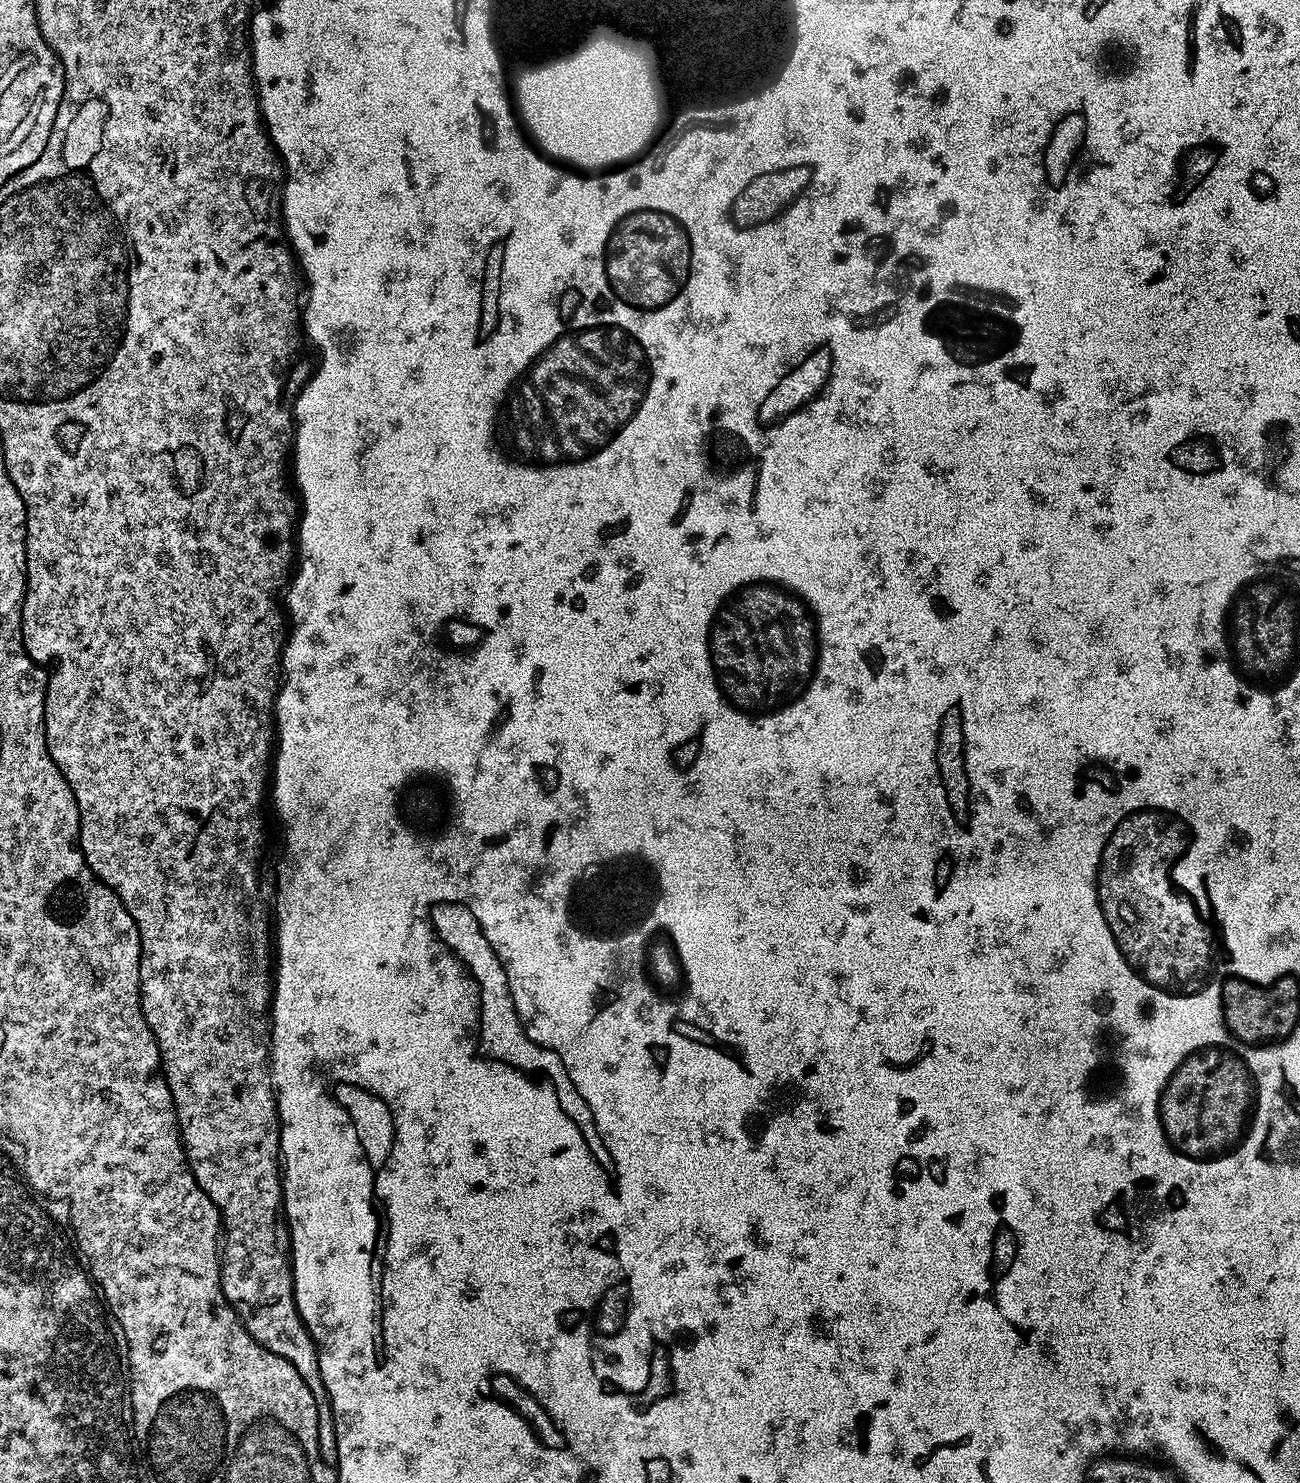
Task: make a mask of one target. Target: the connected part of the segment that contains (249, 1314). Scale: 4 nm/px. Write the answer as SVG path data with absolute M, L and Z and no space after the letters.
M248 1248L248 1252L244 1252L244 1260L220 1260L220 1288L224 1292L224 1299L235 1306L240 1323L252 1335L254 1342L261 1344L266 1351L278 1354L278 1358L286 1358L286 1362L290 1362L290 1366L302 1374L306 1386L310 1386L318 1406L316 1444L320 1448L321 1460L331 1461L336 1450L336 1423L332 1417L332 1405L328 1403L328 1391L322 1382L320 1353L296 1308L292 1254L256 1252L256 1248Z

